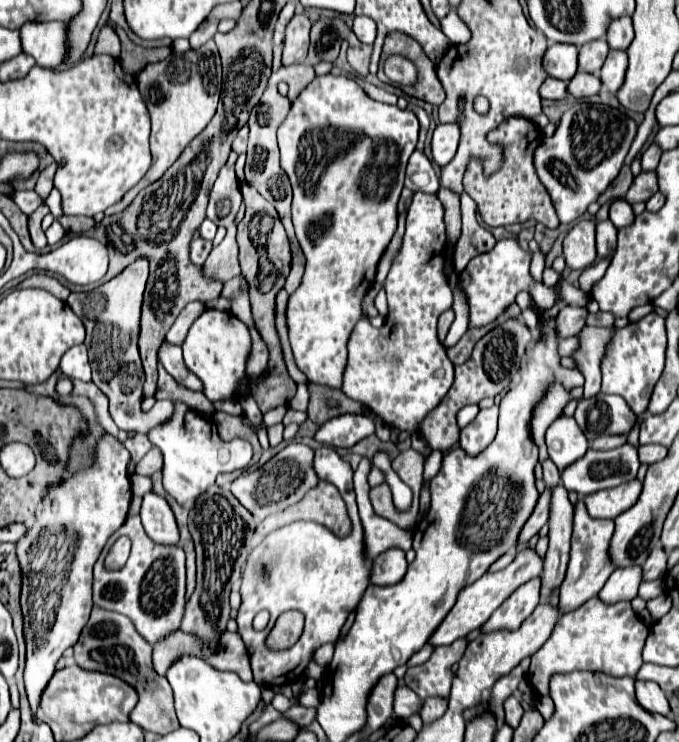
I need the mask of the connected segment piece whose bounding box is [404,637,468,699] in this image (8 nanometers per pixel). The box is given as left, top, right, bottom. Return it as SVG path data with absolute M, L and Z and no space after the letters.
M460 637L452 645L436 647L432 651L432 657L418 667L410 667L406 671L404 683L420 697L448 697L450 695L450 683L452 683L452 665L462 659L462 653L466 651L468 639Z

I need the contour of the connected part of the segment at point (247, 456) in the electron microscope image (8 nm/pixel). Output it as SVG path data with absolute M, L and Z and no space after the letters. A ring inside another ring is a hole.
M174 403L174 405L176 405L176 413L172 415L172 419L152 429L148 439L164 453L162 485L166 493L174 497L178 505L184 507L196 501L196 497L202 495L210 485L214 485L216 475L232 473L236 469L246 469L252 459L252 445L244 439L232 439L224 443L216 435L212 421L202 419L196 411L192 411L182 403Z

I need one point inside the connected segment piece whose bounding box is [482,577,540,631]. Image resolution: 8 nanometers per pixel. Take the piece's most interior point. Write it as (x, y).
(521, 603)

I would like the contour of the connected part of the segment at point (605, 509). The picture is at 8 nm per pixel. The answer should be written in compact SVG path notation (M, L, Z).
M638 479L628 481L626 485L618 485L614 489L604 489L584 497L588 513L600 519L616 519L620 513L630 509L642 491L642 483Z

